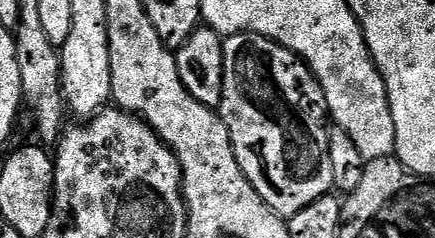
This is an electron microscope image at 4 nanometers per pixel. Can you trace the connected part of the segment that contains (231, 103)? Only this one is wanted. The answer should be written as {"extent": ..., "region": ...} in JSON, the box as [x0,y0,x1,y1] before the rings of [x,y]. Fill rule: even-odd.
{"extent":[221,32,334,218],"region":[[[239,32],[235,36],[228,36],[223,41],[223,53],[225,54],[225,86],[223,87],[223,102],[221,105],[221,115],[225,126],[231,132],[231,141],[233,142],[233,150],[237,162],[241,166],[241,170],[245,174],[245,178],[249,178],[249,182],[257,190],[257,194],[261,194],[261,198],[271,209],[278,212],[284,218],[296,216],[301,210],[305,210],[305,206],[309,206],[315,200],[328,195],[334,189],[333,182],[333,161],[329,158],[329,138],[331,132],[326,128],[329,124],[329,113],[327,103],[325,102],[325,94],[321,90],[321,86],[317,82],[317,78],[311,73],[311,67],[301,59],[297,54],[293,54],[285,46],[281,46],[275,40],[265,38],[256,32]]]}

